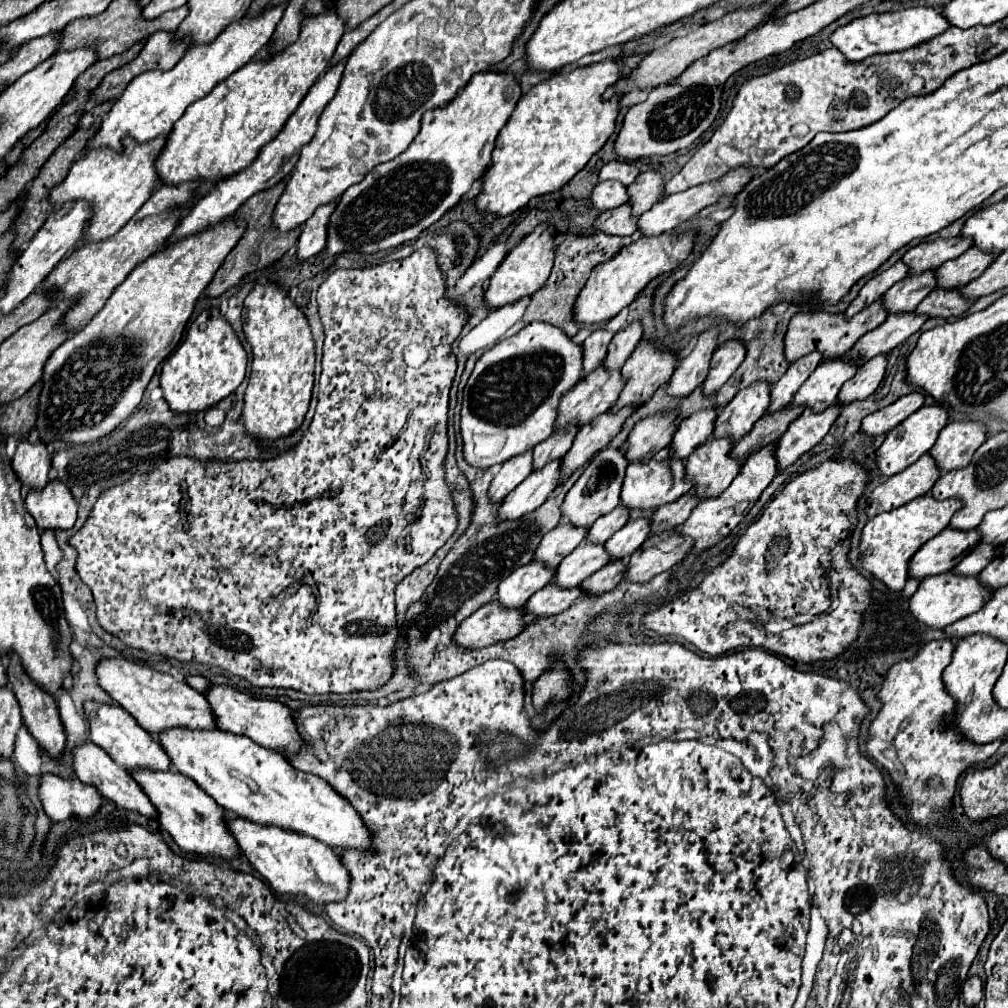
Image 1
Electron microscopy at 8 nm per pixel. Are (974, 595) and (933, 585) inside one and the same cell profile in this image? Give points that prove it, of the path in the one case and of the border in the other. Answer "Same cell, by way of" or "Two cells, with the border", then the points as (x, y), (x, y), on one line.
Same cell, by way of (972, 591), (948, 594)

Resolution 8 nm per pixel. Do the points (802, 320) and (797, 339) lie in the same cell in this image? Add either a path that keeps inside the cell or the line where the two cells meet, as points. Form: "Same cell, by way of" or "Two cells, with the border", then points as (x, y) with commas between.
Same cell, by way of (797, 330)

